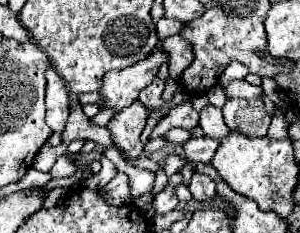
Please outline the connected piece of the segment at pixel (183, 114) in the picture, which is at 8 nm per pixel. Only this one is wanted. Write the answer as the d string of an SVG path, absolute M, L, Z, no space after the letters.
M190 102L172 108L172 110L168 112L168 116L164 116L164 118L156 124L156 128L152 130L150 138L164 136L164 132L168 132L170 128L182 128L180 124L188 124L188 128L194 128L194 126L198 124L198 112L192 108Z

